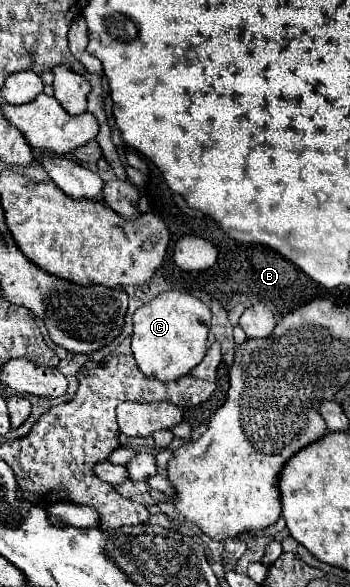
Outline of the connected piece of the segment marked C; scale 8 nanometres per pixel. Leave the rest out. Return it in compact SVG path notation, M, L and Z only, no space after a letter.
M165 291L147 305L139 307L133 315L131 339L131 349L139 371L163 383L189 375L205 357L209 321L209 307L193 295L181 291Z

